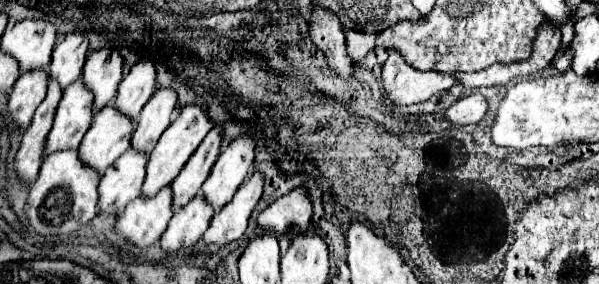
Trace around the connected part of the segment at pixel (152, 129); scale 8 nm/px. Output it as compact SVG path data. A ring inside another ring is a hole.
M160 87L144 105L138 117L138 127L132 135L132 147L150 153L158 143L160 135L164 133L164 129L172 123L172 117L176 113L176 103L178 103L178 93L174 89Z

